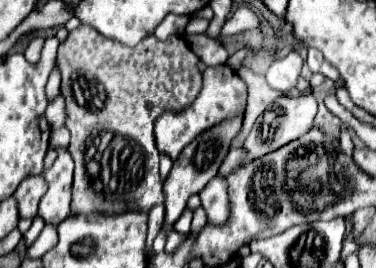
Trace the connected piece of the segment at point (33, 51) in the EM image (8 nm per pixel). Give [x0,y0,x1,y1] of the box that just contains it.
[24,38,42,64]

